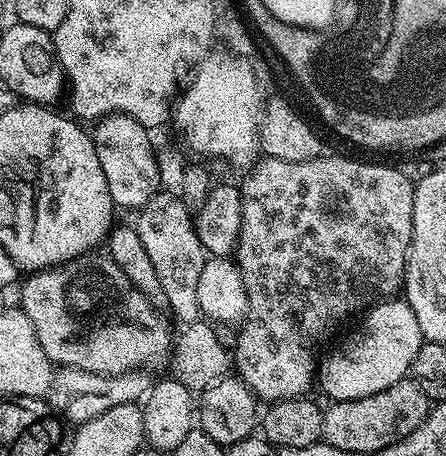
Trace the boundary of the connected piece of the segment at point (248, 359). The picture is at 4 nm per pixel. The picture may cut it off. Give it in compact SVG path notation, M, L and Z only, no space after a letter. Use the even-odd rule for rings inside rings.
M267 156L261 157L256 165L251 170L243 175L244 183L239 183L238 189L242 196L242 228L238 236L238 244L236 245L236 252L234 255L234 263L240 269L240 282L244 285L244 298L248 301L248 311L244 314L244 323L240 326L240 335L236 338L236 350L234 346L234 370L252 389L252 393L256 395L261 403L271 404L274 402L281 402L287 398L299 398L309 393L308 389L313 389L314 375L318 370L318 357L316 358L316 345L320 342L320 337L323 334L332 334L344 321L347 320L351 314L359 315L361 312L367 311L369 306L376 305L377 302L382 302L386 298L399 295L404 285L404 267L408 264L408 249L412 243L412 217L414 216L414 182L413 179L408 179L406 175L400 170L395 170L392 166L375 166L372 162L355 162L352 158L327 158L321 156L318 158L311 158L310 160L302 160L301 162L291 162L290 160L278 160L277 158L269 158Z

